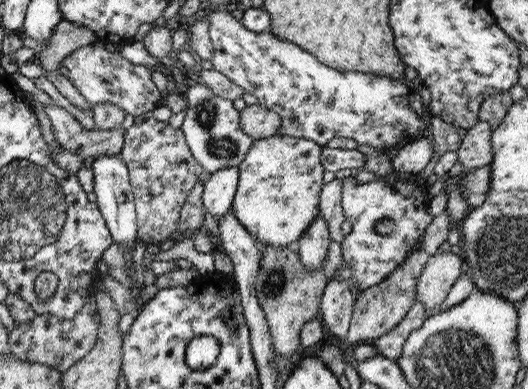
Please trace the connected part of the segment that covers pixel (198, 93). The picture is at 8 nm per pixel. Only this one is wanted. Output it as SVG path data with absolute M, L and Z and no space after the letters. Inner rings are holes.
M194 74L193 83L186 89L185 98L184 121L179 130L183 133L183 139L194 160L202 167L203 171L208 171L209 174L219 168L237 167L254 142L254 139L247 137L239 127L240 111L233 107L230 99L215 95L203 82L199 81L196 74Z

